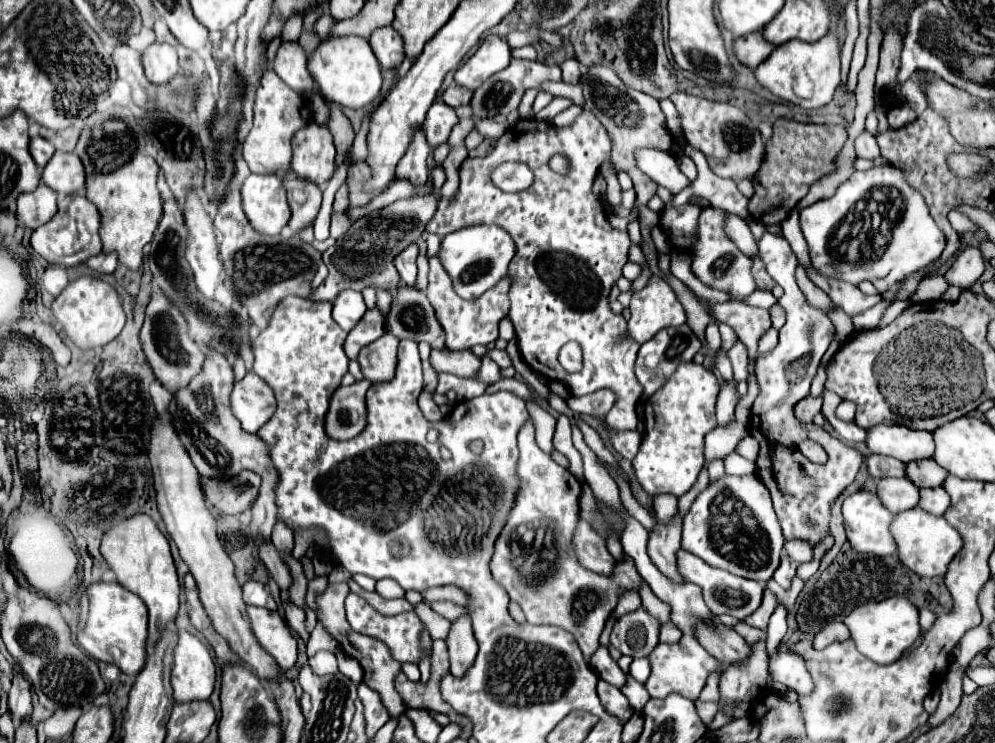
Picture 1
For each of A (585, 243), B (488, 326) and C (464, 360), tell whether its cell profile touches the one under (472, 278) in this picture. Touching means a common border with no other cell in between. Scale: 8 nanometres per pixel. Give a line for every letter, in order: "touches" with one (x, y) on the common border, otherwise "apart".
A: touches (505, 230)
B: touches (454, 288)
C: apart

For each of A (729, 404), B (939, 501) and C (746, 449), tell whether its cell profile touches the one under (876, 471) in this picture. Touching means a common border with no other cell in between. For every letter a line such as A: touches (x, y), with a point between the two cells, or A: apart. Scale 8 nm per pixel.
A: apart
B: apart
C: apart

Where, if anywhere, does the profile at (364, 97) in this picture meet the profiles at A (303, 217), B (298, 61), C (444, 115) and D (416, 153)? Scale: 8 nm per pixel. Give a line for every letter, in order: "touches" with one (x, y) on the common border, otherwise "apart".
A: apart
B: touches (310, 74)
C: apart
D: apart

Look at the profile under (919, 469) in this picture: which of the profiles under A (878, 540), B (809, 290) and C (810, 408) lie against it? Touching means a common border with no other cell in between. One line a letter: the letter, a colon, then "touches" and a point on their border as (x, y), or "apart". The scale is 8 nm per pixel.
A: apart
B: apart
C: apart

